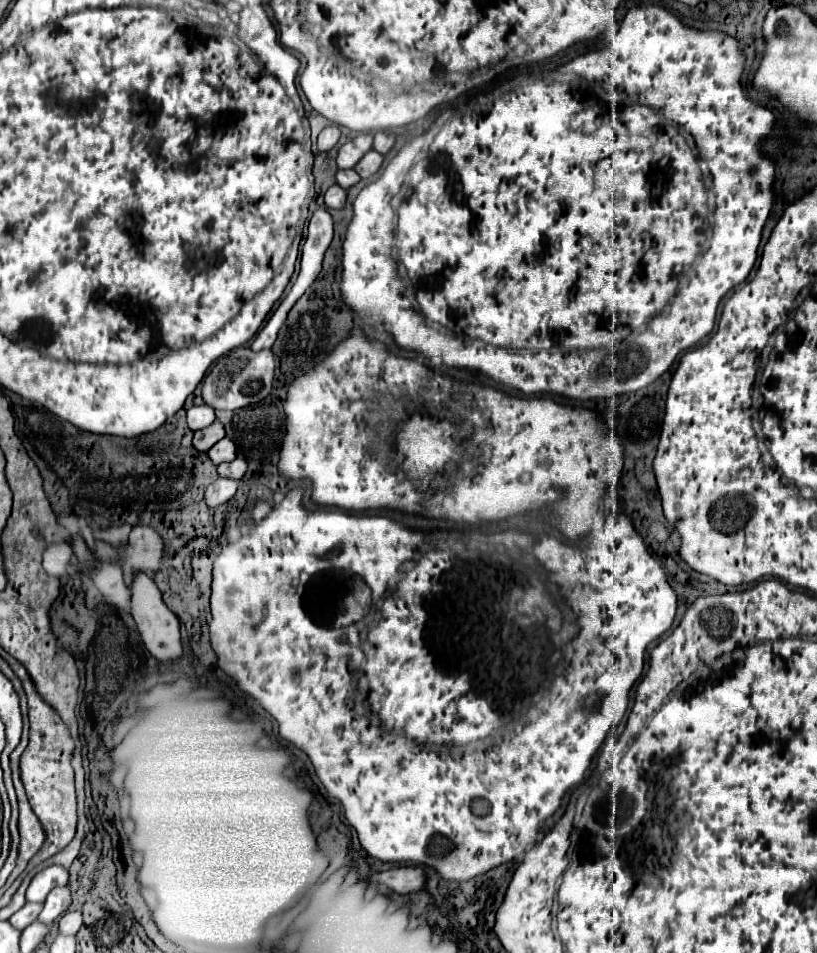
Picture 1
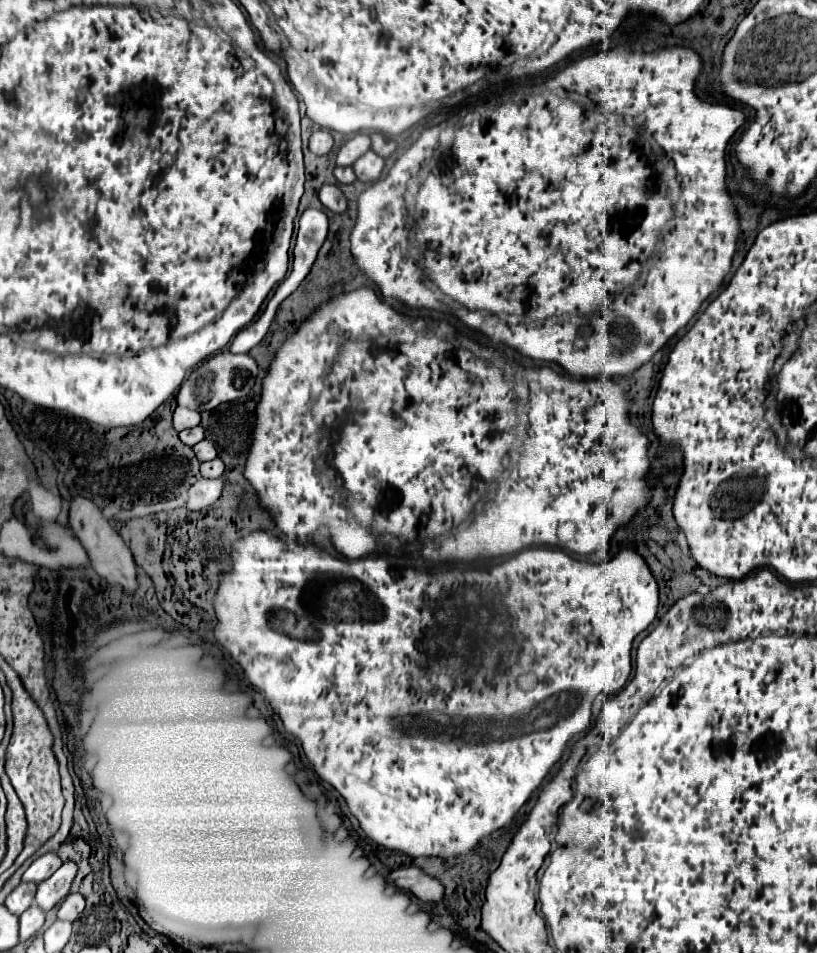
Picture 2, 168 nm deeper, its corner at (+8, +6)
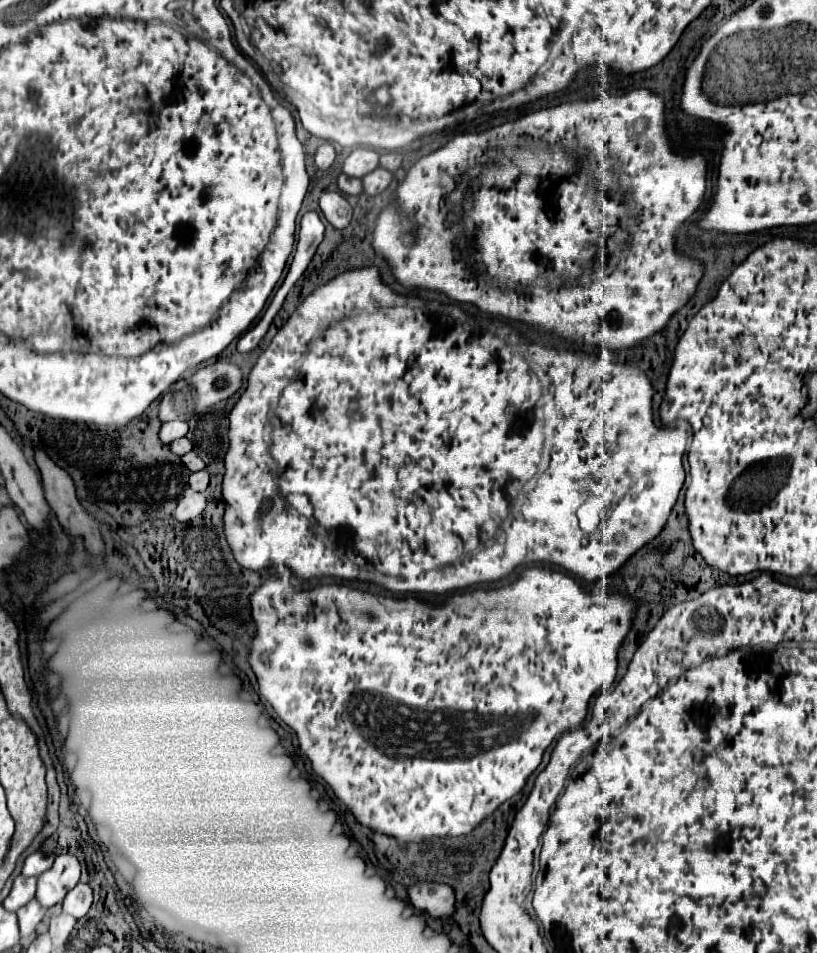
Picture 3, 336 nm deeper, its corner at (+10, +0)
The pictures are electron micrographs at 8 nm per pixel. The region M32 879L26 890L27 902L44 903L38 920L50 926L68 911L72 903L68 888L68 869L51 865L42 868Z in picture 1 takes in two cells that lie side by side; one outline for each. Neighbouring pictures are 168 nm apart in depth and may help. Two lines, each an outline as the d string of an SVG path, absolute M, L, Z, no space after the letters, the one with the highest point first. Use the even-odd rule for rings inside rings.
M51 865L42 868L32 879L26 890L27 902L45 903L45 899L47 899L47 895L49 895L51 890L57 887L68 886L68 869L59 865Z
M68 886L57 887L47 895L38 920L46 926L52 925L60 916L68 911L72 903L71 892Z

